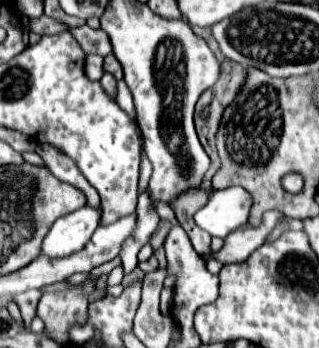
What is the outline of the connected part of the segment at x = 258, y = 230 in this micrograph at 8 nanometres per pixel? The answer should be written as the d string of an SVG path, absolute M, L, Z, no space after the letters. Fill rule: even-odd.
M278 211L266 213L264 221L260 227L244 227L244 229L236 229L232 235L228 235L224 239L224 245L220 251L212 253L212 257L216 261L220 261L222 265L228 263L240 263L244 261L254 249L258 249L260 245L264 245L266 237L270 235L270 231L276 227L278 219L282 215Z

